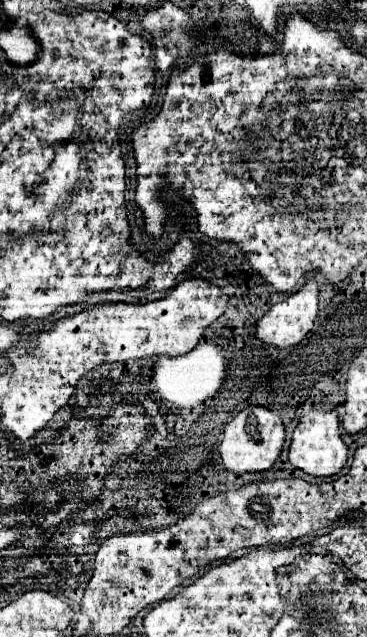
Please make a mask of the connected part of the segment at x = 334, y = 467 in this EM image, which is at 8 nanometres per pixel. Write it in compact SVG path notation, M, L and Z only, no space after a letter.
M318 407L300 419L298 427L294 429L288 451L288 461L292 463L292 467L302 469L312 477L332 477L346 467L346 459L348 459L348 447L342 441L340 423L334 409Z

